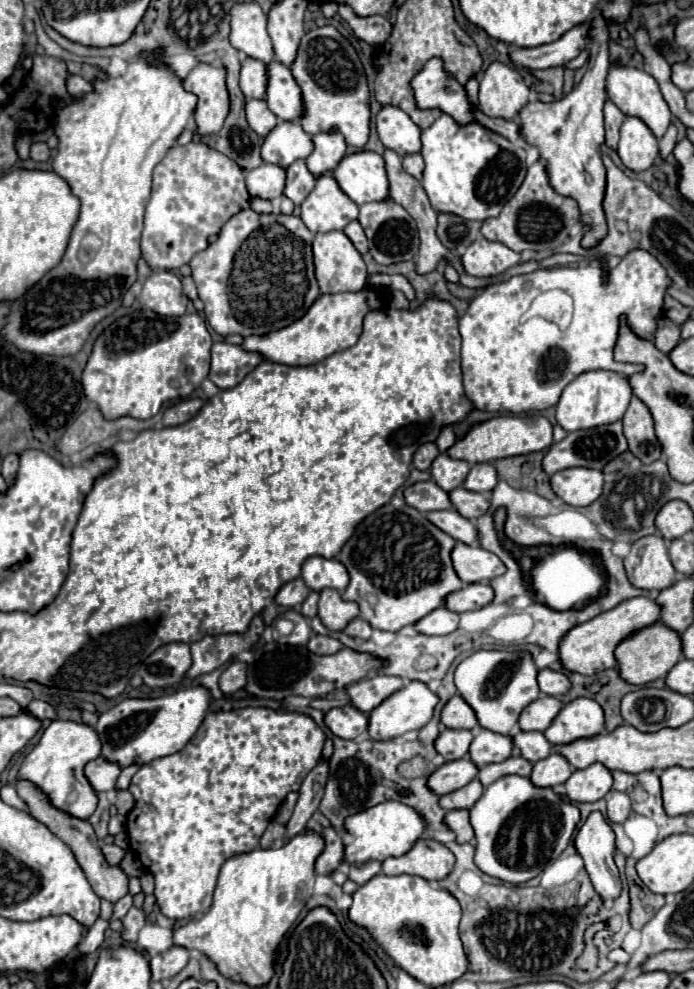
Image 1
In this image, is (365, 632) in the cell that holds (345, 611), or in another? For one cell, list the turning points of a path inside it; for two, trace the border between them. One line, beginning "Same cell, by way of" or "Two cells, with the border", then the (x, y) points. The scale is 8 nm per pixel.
Two cells, with the border (343, 631), (347, 627), (347, 624), (351, 622), (351, 620), (360, 617)

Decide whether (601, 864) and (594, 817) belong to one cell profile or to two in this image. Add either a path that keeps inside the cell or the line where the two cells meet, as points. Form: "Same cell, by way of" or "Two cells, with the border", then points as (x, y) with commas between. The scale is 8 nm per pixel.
Same cell, by way of (598, 860)

